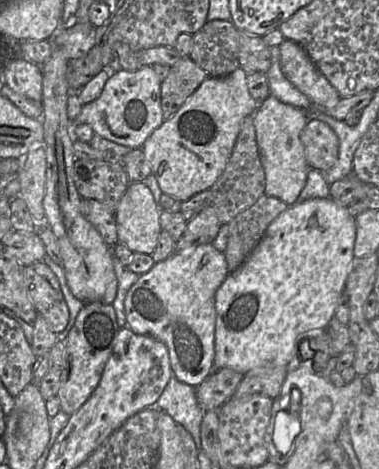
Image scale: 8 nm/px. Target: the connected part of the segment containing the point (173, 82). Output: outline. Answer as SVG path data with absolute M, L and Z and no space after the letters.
M189 56L181 57L171 66L160 86L164 120L171 118L207 77Z

